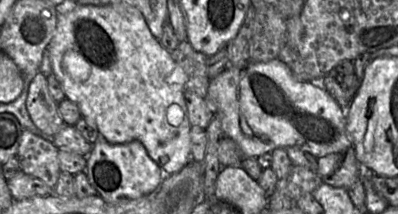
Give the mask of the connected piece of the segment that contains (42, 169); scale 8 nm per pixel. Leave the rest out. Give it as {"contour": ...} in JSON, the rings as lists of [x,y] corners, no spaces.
{"contour":[[[22,129],[17,158],[22,172],[54,189],[60,174],[59,149],[51,142]]]}

